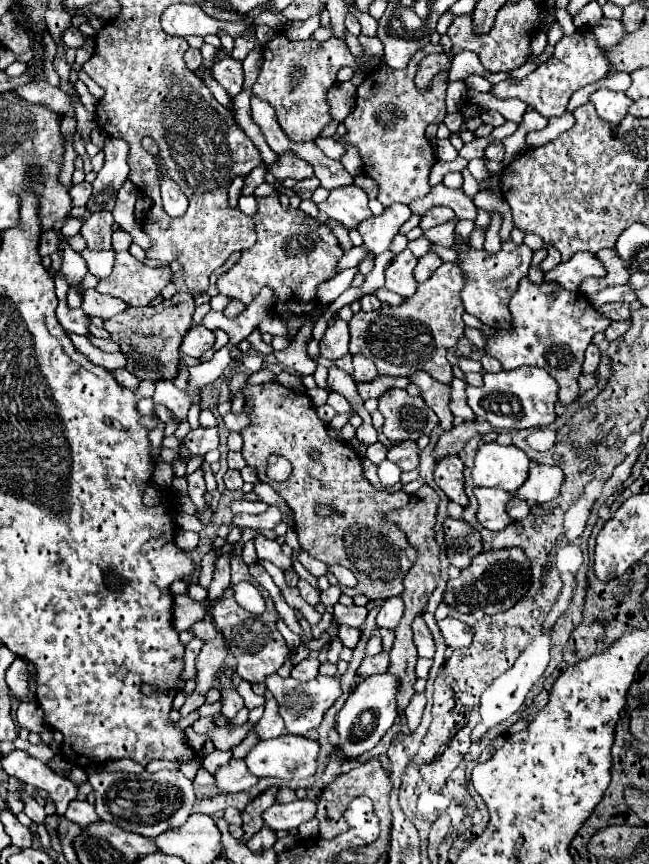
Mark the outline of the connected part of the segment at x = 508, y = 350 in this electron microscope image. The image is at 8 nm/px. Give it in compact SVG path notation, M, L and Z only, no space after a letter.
M523 276L515 296L511 298L513 328L495 330L495 336L487 336L487 354L497 358L503 370L519 366L537 366L547 370L559 384L559 400L569 404L581 394L577 378L583 366L583 354L597 332L603 332L611 320L597 312L583 292L569 292L555 282L535 284L529 276Z

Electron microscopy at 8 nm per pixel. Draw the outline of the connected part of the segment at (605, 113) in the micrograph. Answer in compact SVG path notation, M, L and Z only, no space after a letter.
M599 88L597 92L593 92L589 96L589 100L593 102L597 114L603 120L607 120L611 126L617 126L623 120L623 116L627 114L627 108L633 102L623 92L615 92L615 90L607 90L607 88Z

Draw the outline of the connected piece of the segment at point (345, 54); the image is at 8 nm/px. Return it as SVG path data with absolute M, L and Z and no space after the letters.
M279 34L263 48L263 66L257 82L253 84L253 96L269 102L275 108L277 122L291 140L315 140L333 120L327 104L327 92L335 86L337 70L341 66L355 66L353 54L343 40L329 38L327 42L315 42L311 38L293 42Z

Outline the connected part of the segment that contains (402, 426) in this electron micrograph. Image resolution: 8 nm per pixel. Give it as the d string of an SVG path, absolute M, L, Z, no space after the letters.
M389 388L379 396L379 412L385 418L383 434L391 442L419 440L439 424L435 412L421 396L409 396L401 388Z

